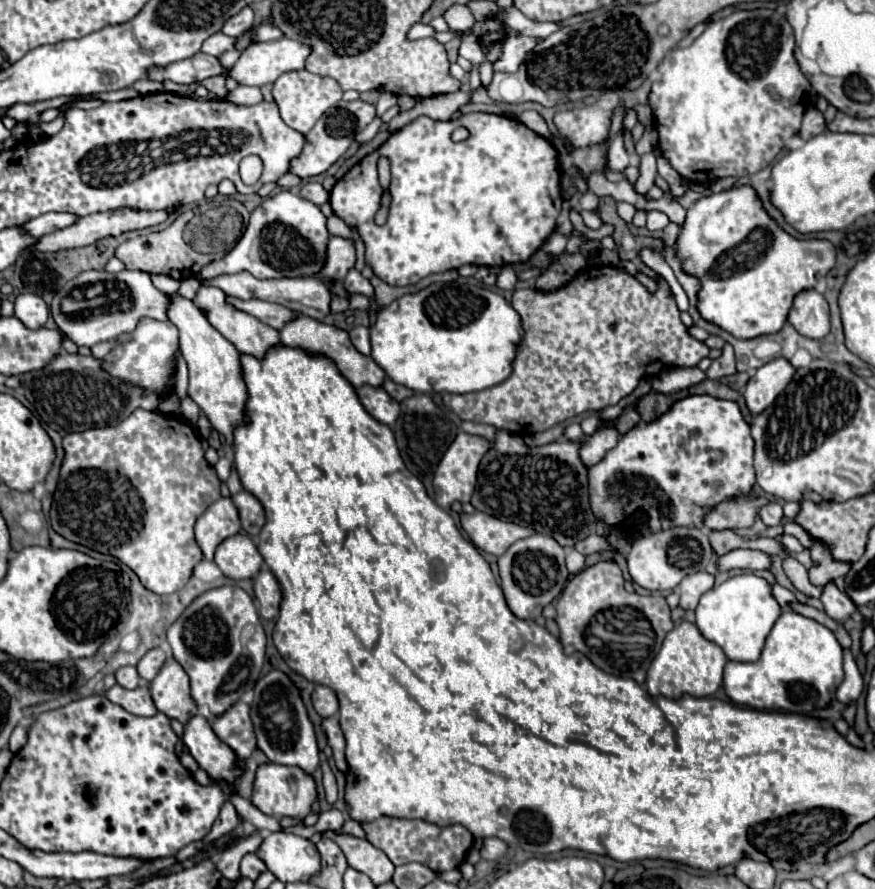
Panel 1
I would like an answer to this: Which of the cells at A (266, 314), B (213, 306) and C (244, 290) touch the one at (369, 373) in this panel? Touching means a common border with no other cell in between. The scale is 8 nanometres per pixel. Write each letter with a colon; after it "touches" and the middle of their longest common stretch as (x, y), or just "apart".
A: touches (288, 322)
B: touches (279, 337)
C: touches (310, 316)

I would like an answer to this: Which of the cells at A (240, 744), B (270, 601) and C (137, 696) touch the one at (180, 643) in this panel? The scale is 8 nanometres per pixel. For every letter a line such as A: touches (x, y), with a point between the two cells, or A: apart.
A: touches (225, 709)
B: touches (256, 608)
C: apart

